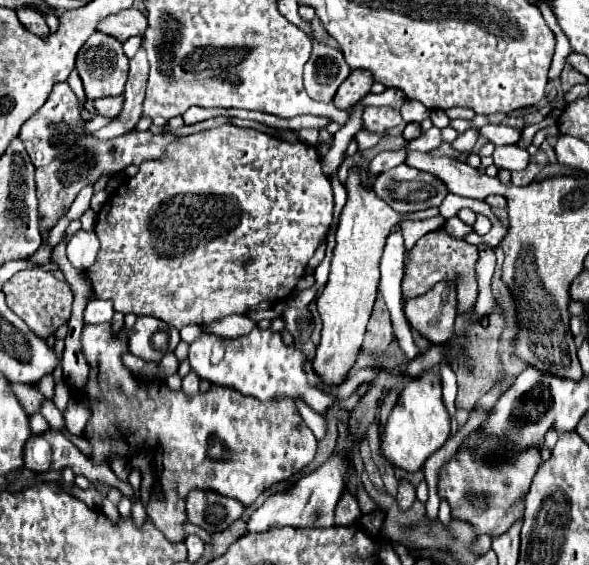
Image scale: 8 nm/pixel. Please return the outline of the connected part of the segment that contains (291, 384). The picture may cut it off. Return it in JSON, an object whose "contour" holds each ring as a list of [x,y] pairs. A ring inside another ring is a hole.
{"contour":[[[258,325],[250,331],[250,335],[244,337],[236,337],[236,339],[226,339],[224,341],[224,357],[222,361],[212,359],[214,351],[214,343],[216,343],[216,335],[200,335],[192,345],[190,345],[190,355],[188,355],[188,343],[180,343],[174,351],[174,355],[184,361],[188,357],[192,371],[200,377],[210,381],[212,385],[220,385],[220,387],[230,387],[240,391],[242,395],[250,395],[258,401],[276,401],[276,399],[292,399],[298,401],[302,399],[312,411],[316,413],[324,413],[326,409],[338,405],[340,409],[353,411],[360,398],[366,395],[368,389],[366,385],[361,386],[348,399],[338,399],[334,395],[328,395],[324,391],[320,391],[318,387],[310,385],[306,375],[304,375],[304,363],[306,363],[306,355],[296,349],[294,345],[286,345],[280,337],[280,333],[274,333],[272,329],[262,331]]]}

